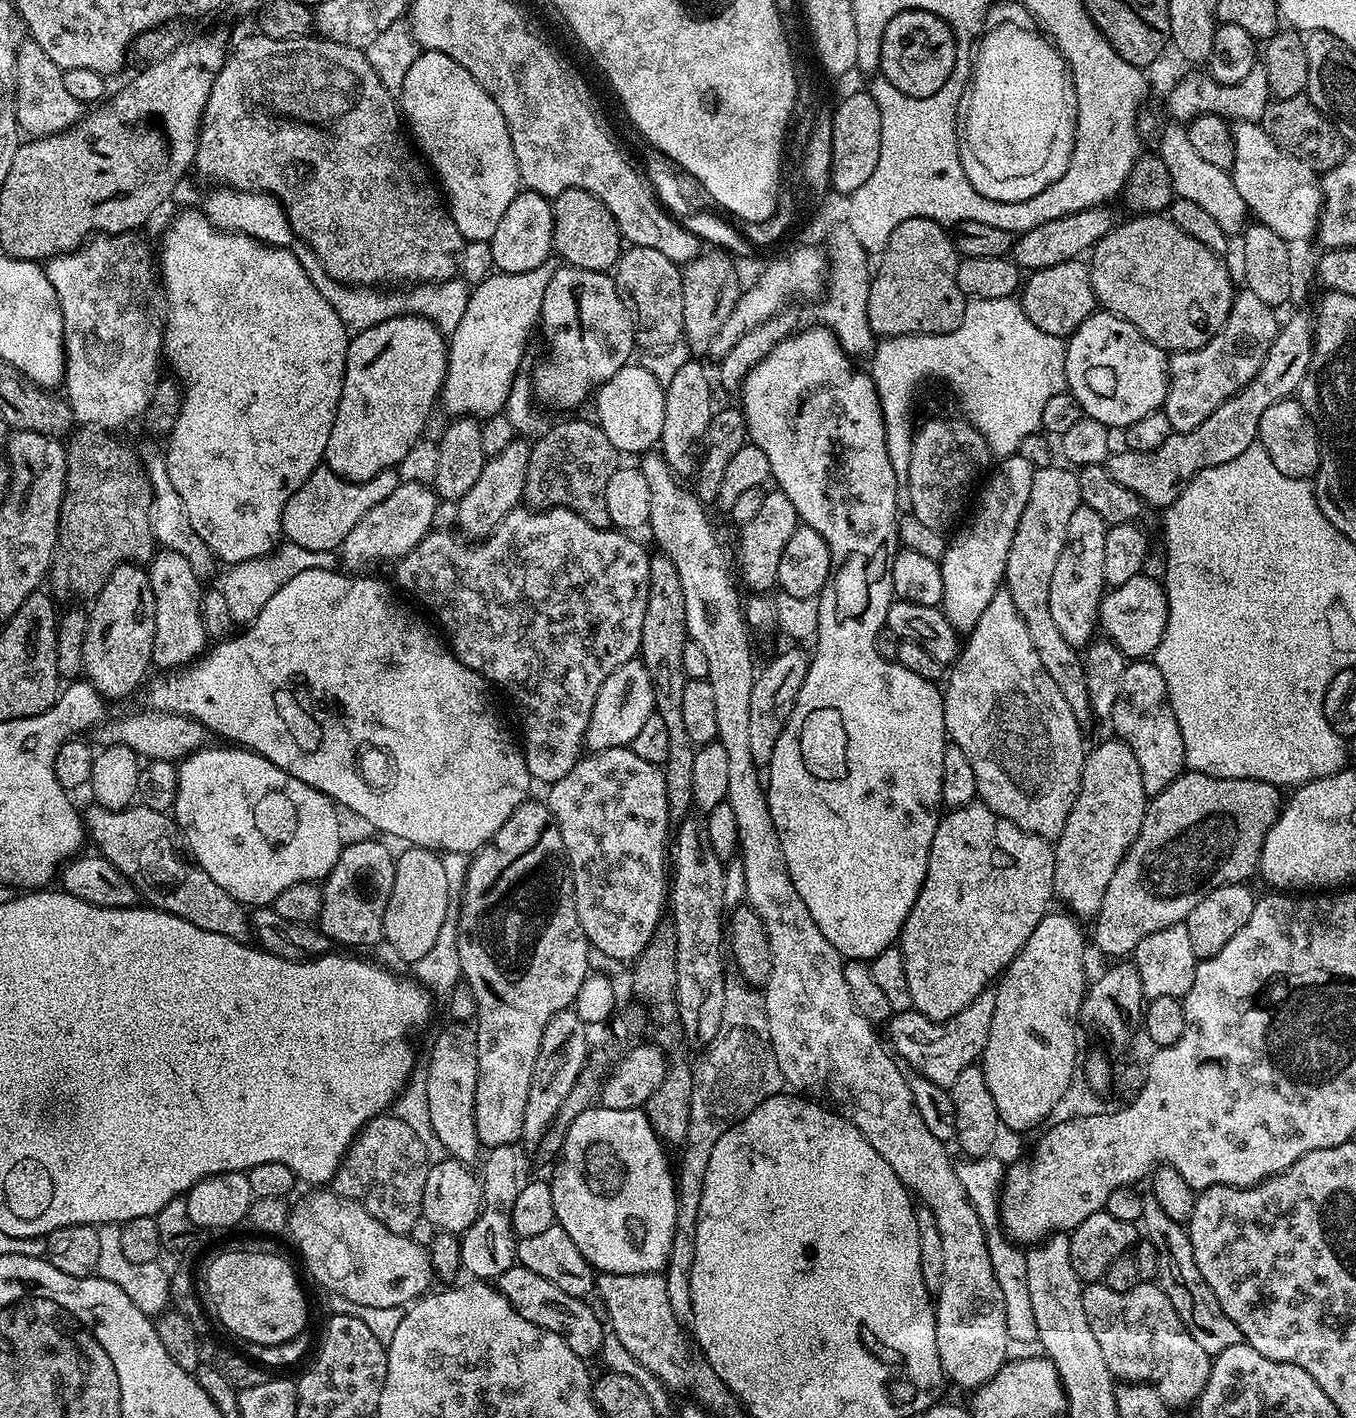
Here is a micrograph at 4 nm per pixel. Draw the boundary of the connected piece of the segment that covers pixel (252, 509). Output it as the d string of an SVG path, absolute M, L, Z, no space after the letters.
M203 211L180 212L172 220L172 225L164 232L164 249L158 252L158 272L162 277L165 293L168 297L168 323L164 326L164 356L172 363L176 371L175 379L182 385L182 401L176 424L172 427L166 451L168 473L178 490L186 511L190 514L190 523L194 530L210 546L217 561L231 566L254 558L271 556L282 540L284 526L282 512L286 502L310 478L315 468L321 467L324 460L326 442L330 442L330 430L334 430L334 418L338 414L338 402L342 398L344 371L350 328L343 324L342 318L318 294L318 286L309 278L308 271L302 266L292 248L274 248L252 236L243 236L240 232L225 232L215 228Z

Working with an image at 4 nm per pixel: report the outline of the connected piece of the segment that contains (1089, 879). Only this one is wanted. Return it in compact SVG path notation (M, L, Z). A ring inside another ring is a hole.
M1111 739L1102 741L1093 752L1091 749L1085 755L1080 789L1070 810L1070 818L1066 818L1062 834L1054 841L1056 857L1052 890L1055 899L1061 900L1064 903L1061 905L1077 918L1094 918L1098 914L1102 898L1106 898L1106 886L1110 886L1110 878L1114 878L1114 870L1118 870L1118 862L1122 862L1134 838L1138 838L1138 830L1142 830L1142 818L1150 799L1150 793L1142 786L1142 770L1138 770L1138 758L1134 758L1134 750L1130 750L1124 740Z

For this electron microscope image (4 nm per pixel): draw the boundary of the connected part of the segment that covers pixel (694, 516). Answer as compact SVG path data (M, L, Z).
M654 450L654 452L646 453L645 456L638 461L638 467L646 478L646 483L650 489L650 518L648 519L647 527L649 529L652 528L653 538L660 543L659 551L663 553L663 555L668 556L670 562L674 562L674 570L678 570L678 578L682 581L682 594L686 597L686 630L688 631L688 639L705 652L706 659L708 659L710 665L710 674L707 680L710 682L710 687L714 689L714 702L716 704L718 717L718 734L716 735L716 740L721 746L725 747L726 758L730 761L730 786L728 787L726 803L730 806L730 810L734 810L734 818L738 821L738 838L740 839L738 858L742 862L744 873L746 874L746 904L747 907L753 908L756 911L758 918L762 918L762 926L766 930L766 938L770 942L770 978L768 979L768 983L763 985L762 995L764 997L764 1005L766 1006L766 1018L770 1026L770 1042L774 1046L774 1058L778 1058L778 1070L784 1075L785 1085L787 1085L789 1089L792 1087L792 1090L795 1090L797 1093L803 1094L805 1097L823 1104L824 1107L832 1109L832 1111L836 1112L842 1118L846 1118L846 1122L850 1122L856 1127L857 1130L864 1135L866 1142L870 1142L870 1146L874 1146L874 1150L878 1150L878 1154L882 1154L882 1158L886 1158L886 1162L890 1162L890 1170L894 1170L894 1174L898 1174L898 1178L907 1186L909 1193L911 1193L923 1207L930 1209L934 1214L934 1222L938 1222L938 1235L942 1238L942 1255L944 1262L944 1277L942 1278L941 1292L934 1300L938 1358L940 1359L940 1365L942 1366L945 1377L947 1377L951 1383L953 1380L960 1388L969 1388L969 1390L978 1389L983 1384L988 1384L992 1381L994 1374L998 1374L998 1370L1006 1363L1010 1356L1010 1353L1008 1353L1010 1337L1008 1327L1006 1326L1006 1302L1002 1298L1002 1286L998 1286L998 1278L994 1278L994 1266L990 1266L990 1250L986 1246L986 1234L984 1233L986 1227L985 1221L980 1221L983 1220L981 1213L974 1210L974 1206L970 1202L970 1198L966 1194L962 1182L958 1182L956 1164L954 1160L948 1157L949 1145L945 1143L945 1141L934 1138L934 1134L930 1134L926 1122L922 1122L922 1114L918 1114L918 1106L914 1106L914 1098L910 1094L908 1076L905 1075L905 1073L900 1073L901 1065L894 1059L893 1053L886 1047L885 1041L883 1039L880 1041L879 1038L876 1037L876 1032L872 1029L875 1028L873 1021L866 1019L854 1006L854 998L850 998L850 986L846 986L846 974L844 973L845 957L841 956L840 951L829 942L826 938L826 934L822 934L822 930L818 930L818 922L814 922L814 918L810 918L810 910L806 910L806 902L802 902L801 896L798 895L798 890L794 890L794 882L790 882L790 870L786 866L786 858L782 854L782 842L778 842L778 830L774 830L774 818L770 818L770 806L768 805L768 797L766 795L766 784L762 779L761 769L756 765L754 758L750 754L750 738L747 737L748 728L750 727L750 690L756 681L758 664L752 661L752 644L748 641L750 629L744 617L742 597L740 598L740 592L736 589L735 582L732 581L732 572L728 569L728 556L724 553L724 548L720 545L720 540L716 537L716 532L712 529L712 524L708 521L707 514L704 513L707 512L705 505L700 503L695 491L692 491L689 487L688 489L683 488L683 486L679 484L681 481L678 479L677 474L673 472L671 466L667 464L659 451Z

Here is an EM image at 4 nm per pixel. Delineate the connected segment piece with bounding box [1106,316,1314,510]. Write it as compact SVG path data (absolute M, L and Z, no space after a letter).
M1292 316L1283 321L1277 331L1274 342L1254 378L1238 394L1234 394L1206 422L1202 422L1189 432L1173 432L1158 450L1130 452L1113 451L1106 461L1110 478L1118 482L1118 486L1126 486L1145 505L1153 504L1157 510L1163 510L1173 504L1178 494L1188 481L1194 479L1202 470L1210 466L1222 466L1222 462L1230 462L1242 454L1251 444L1257 443L1260 435L1262 413L1274 406L1274 402L1289 399L1299 389L1308 373L1312 357L1313 321L1304 316Z

